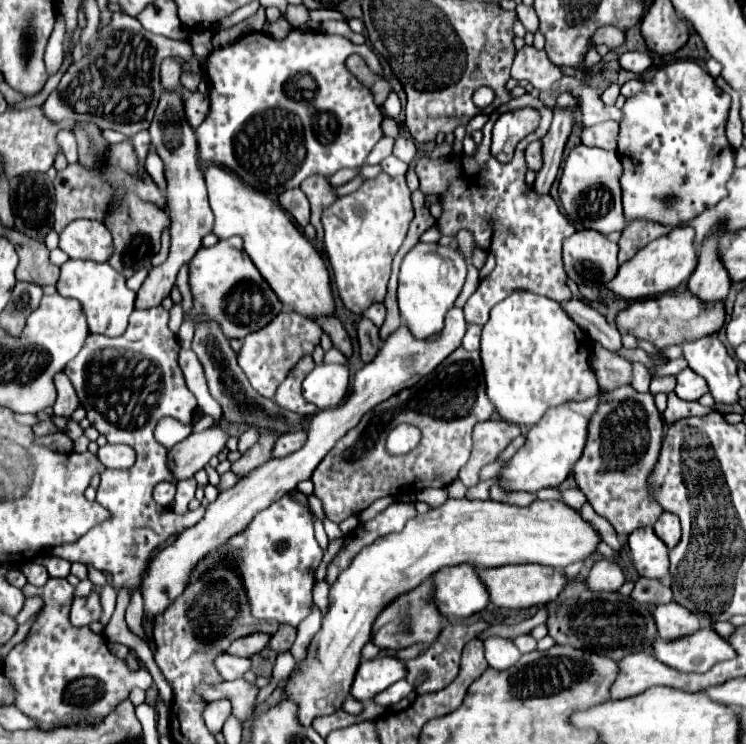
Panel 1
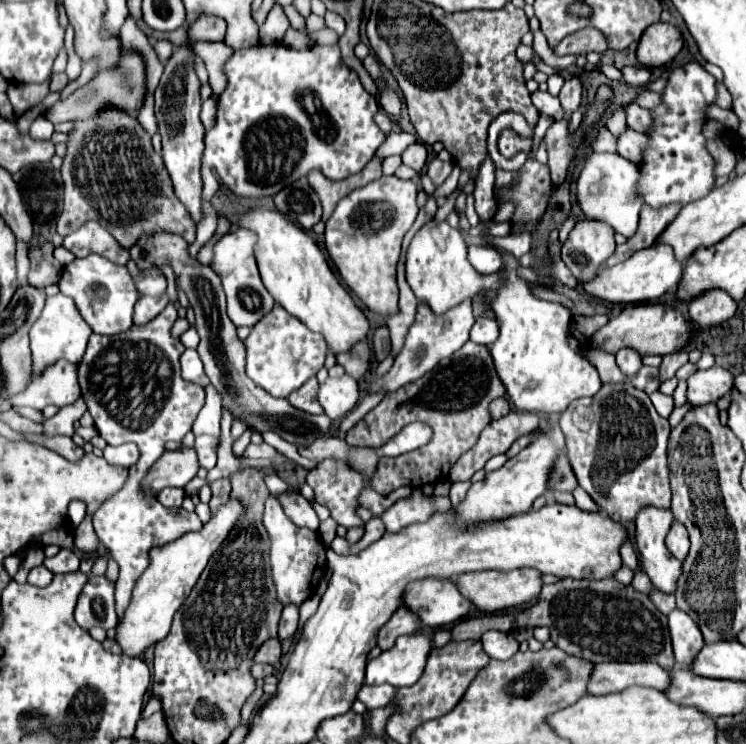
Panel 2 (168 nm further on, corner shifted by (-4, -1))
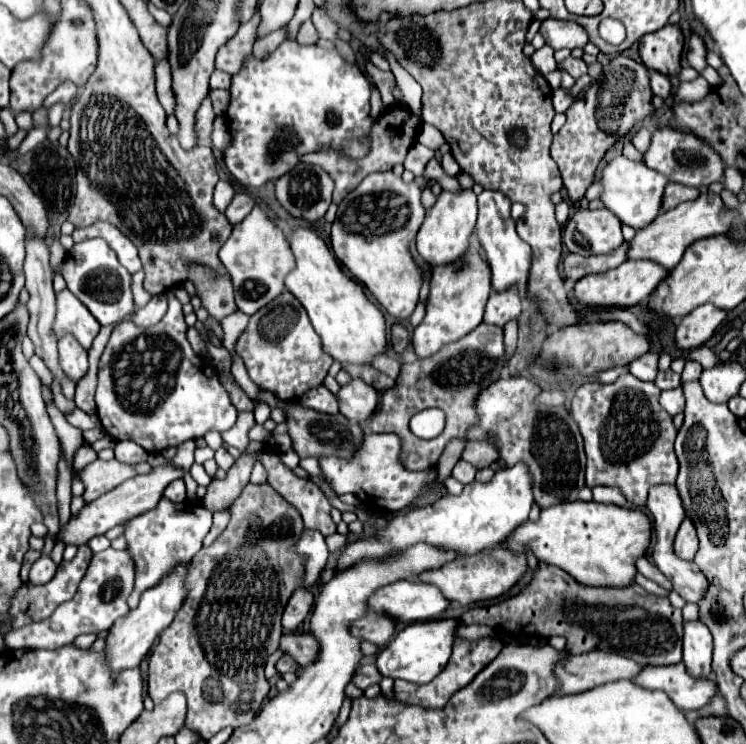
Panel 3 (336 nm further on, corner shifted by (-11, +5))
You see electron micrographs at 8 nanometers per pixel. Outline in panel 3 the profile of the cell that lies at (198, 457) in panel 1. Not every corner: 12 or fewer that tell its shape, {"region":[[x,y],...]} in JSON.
{"region":[[171,465],[127,479],[87,503],[55,543],[87,543],[153,509],[183,477]]}

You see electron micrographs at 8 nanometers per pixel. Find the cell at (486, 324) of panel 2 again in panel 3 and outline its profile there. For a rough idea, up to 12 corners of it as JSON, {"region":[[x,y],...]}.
{"region":[[491,291],[485,323],[503,327],[517,319],[523,299],[515,291]]}

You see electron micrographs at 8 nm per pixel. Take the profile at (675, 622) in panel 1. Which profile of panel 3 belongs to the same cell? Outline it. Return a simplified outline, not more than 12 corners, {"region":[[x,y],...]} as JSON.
{"region":[[701,621],[685,623],[683,663],[711,677],[713,641]]}

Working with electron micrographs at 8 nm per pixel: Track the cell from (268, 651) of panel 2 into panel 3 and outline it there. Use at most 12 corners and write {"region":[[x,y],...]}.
{"region":[[283,633],[281,647],[303,667],[319,655],[311,633]]}

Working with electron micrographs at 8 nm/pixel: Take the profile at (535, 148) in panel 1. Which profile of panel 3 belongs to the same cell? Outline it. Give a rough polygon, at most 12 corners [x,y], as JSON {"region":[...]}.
{"region":[[617,55],[553,137],[571,201],[655,115],[649,69]]}

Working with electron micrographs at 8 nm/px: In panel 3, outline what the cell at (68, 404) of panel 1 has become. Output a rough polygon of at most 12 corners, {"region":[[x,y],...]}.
{"region":[[59,339],[61,369],[79,381],[89,367],[87,351],[71,339]]}

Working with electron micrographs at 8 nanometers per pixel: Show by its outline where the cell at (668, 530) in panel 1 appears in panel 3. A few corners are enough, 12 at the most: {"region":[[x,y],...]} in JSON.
{"region":[[691,519],[677,531],[673,551],[691,561],[697,551],[697,533]]}

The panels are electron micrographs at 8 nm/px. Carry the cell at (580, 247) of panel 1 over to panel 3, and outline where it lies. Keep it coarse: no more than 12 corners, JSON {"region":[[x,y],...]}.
{"region":[[579,209],[563,243],[577,255],[611,253],[623,243],[609,209]]}

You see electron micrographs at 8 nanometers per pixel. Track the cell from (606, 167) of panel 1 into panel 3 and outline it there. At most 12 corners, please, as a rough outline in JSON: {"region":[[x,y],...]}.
{"region":[[621,155],[603,169],[601,201],[641,229],[661,211],[665,175]]}

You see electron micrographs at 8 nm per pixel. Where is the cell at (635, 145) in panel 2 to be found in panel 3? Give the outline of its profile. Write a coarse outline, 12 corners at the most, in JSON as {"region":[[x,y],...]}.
{"region":[[657,129],[645,165],[669,181],[709,187],[721,155],[695,135]]}

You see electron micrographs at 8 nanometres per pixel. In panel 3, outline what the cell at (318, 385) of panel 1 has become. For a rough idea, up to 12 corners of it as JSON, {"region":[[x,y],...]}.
{"region":[[353,379],[337,393],[351,423],[363,423],[379,405],[373,385]]}

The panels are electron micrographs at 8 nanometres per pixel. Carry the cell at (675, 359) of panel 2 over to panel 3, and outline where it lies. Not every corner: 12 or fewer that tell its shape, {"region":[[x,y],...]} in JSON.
{"region":[[709,347],[685,353],[685,359],[695,359],[703,369],[723,363]]}

